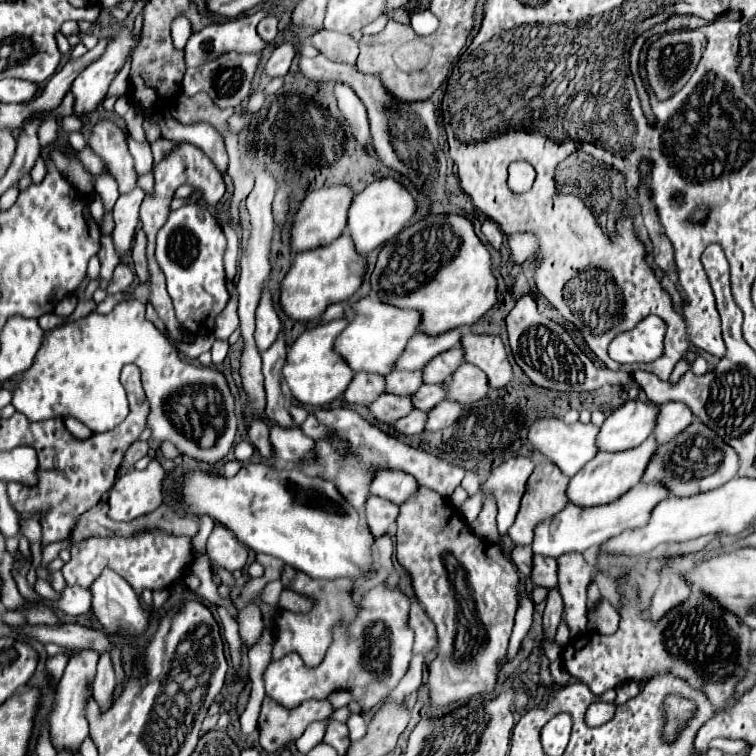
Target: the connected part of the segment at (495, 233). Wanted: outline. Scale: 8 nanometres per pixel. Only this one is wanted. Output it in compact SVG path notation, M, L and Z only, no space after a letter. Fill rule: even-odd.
M486 219L486 221L482 223L482 233L484 233L486 241L488 241L494 249L500 249L500 245L504 243L504 233L500 231L498 223L494 223L492 219Z

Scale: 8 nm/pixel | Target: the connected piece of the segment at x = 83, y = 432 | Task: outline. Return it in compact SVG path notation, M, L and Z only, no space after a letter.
M66 419L64 421L66 423L66 429L76 437L76 439L88 439L90 435L92 435L92 431L86 427L86 425L82 425L80 421L76 421L76 419Z

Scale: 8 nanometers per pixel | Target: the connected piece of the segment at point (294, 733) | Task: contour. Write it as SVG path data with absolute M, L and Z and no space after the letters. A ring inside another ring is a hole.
M268 697L262 703L258 727L260 727L260 745L266 751L282 749L284 745L296 741L306 725L318 719L328 719L334 713L334 707L322 699L310 699L298 705L296 709L286 709Z

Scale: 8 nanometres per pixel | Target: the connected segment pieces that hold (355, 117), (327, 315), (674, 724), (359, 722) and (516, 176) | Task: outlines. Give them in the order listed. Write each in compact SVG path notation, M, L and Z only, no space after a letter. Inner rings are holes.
M336 83L336 99L344 120L348 121L352 129L352 135L364 149L370 151L372 143L370 143L370 131L368 131L368 115L362 101L356 97L356 93L350 87L342 83Z
M336 303L336 305L330 305L320 319L322 319L324 323L330 323L330 321L334 321L334 319L340 319L342 315L344 315L344 305L342 305L342 303Z
M670 694L665 697L662 710L667 719L663 738L671 743L675 741L677 734L684 728L687 721L692 718L696 704L681 698L678 694Z
M350 713L346 725L348 725L348 729L350 729L350 739L352 739L352 741L358 741L360 737L364 737L364 733L366 733L366 719L364 719L362 715Z
M516 161L516 163L512 163L508 167L508 187L514 193L528 191L532 187L532 183L534 183L534 177L536 177L536 171L526 161Z

